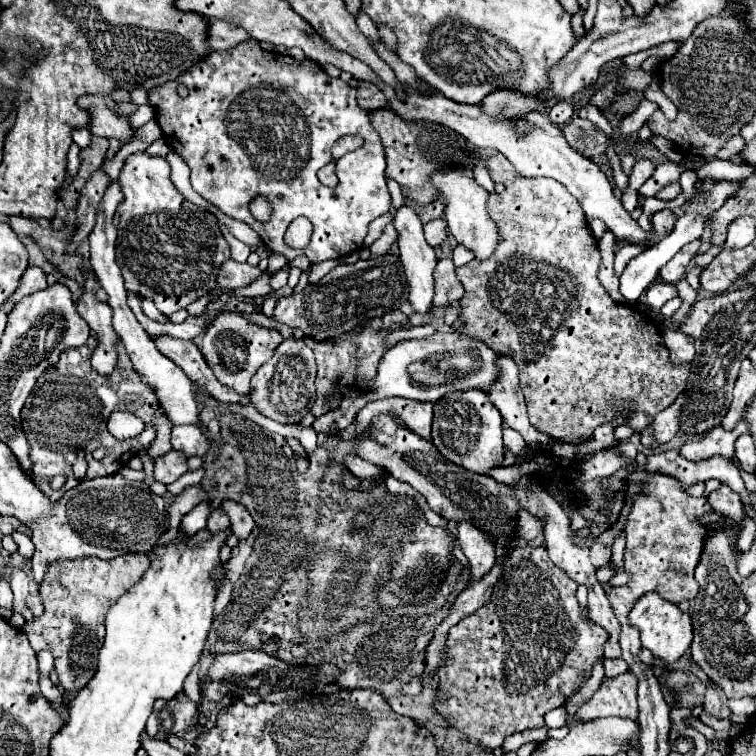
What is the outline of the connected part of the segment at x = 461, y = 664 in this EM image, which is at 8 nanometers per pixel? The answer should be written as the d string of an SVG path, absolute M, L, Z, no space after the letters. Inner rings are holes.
M544 546L514 548L504 560L504 572L494 586L492 598L450 628L446 666L438 672L438 712L462 734L488 748L502 746L504 738L514 732L542 728L544 714L564 706L566 698L574 694L574 688L588 680L592 666L602 656L602 646L608 640L606 630L580 618L576 588L578 584L566 576L562 568L550 562Z

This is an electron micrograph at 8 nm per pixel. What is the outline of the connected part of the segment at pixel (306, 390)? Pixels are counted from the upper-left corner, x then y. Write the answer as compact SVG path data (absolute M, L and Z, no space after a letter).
M296 338L284 340L276 348L274 356L254 374L250 400L260 414L282 424L298 424L314 404L316 398L314 380L316 380L316 364L312 350L302 340Z

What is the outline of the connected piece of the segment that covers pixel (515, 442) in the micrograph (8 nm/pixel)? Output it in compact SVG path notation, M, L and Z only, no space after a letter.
M505 429L503 442L508 450L510 450L515 455L518 455L526 447L526 443L518 432L513 432L514 431L512 429Z

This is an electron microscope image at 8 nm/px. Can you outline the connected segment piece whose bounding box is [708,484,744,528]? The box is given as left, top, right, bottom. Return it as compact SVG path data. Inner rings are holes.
M722 484L718 490L714 490L710 496L708 496L708 502L712 506L712 510L720 512L724 518L732 518L738 528L742 528L742 518L744 518L744 508L742 508L742 502L740 502L740 496L730 490L730 486Z

